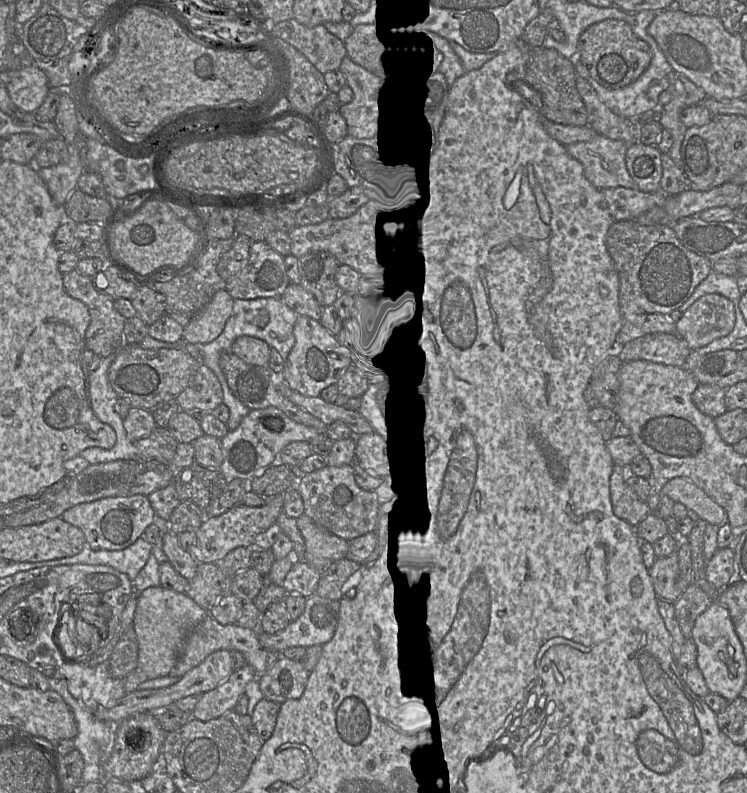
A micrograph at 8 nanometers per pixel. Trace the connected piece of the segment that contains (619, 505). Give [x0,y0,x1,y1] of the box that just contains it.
[610,465,652,527]

